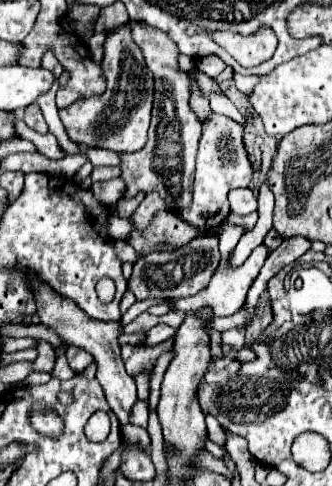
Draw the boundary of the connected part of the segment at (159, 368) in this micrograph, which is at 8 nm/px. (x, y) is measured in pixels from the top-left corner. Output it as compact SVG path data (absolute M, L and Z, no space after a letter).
M173 350L171 352L163 353L155 364L155 368L153 370L153 374L151 375L150 380L150 396L149 396L149 409L155 410L157 408L159 397L160 397L160 389L161 382L169 365L169 362L173 359Z

